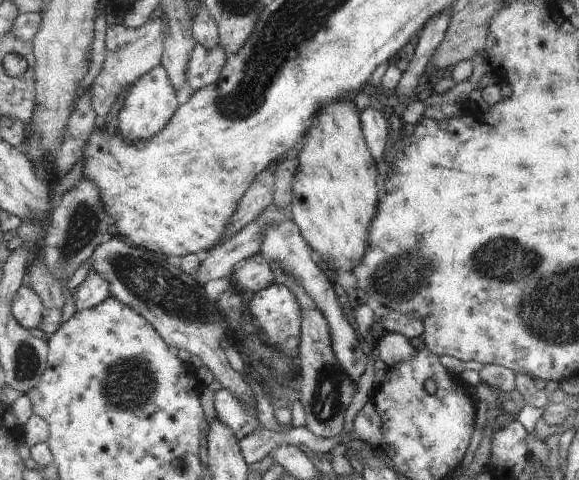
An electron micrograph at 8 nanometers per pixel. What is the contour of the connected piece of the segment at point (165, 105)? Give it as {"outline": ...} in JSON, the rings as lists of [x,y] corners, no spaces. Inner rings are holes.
{"outline":[[[160,64],[150,73],[143,75],[127,91],[119,111],[119,122],[116,128],[118,133],[122,133],[122,137],[128,137],[130,141],[140,142],[152,139],[169,124],[170,118],[174,117],[180,106],[178,89],[174,89],[174,83],[170,81],[166,67]]]}

